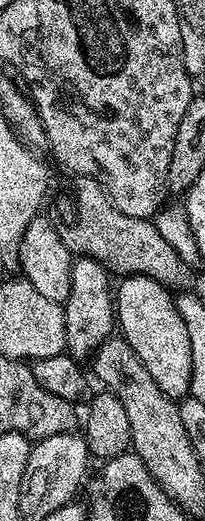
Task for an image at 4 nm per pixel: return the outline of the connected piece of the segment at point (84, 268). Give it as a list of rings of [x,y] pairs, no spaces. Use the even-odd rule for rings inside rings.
[[[79,257],[71,265],[71,288],[66,303],[62,304],[65,317],[66,354],[76,361],[90,360],[96,350],[112,338],[117,327],[117,316],[113,306],[113,283],[108,268],[98,260]]]

